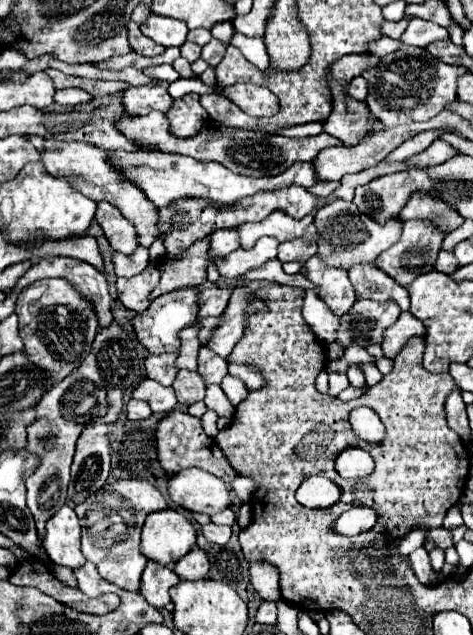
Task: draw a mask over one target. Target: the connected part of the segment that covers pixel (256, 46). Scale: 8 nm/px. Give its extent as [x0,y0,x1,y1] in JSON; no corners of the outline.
[231,33,267,71]

